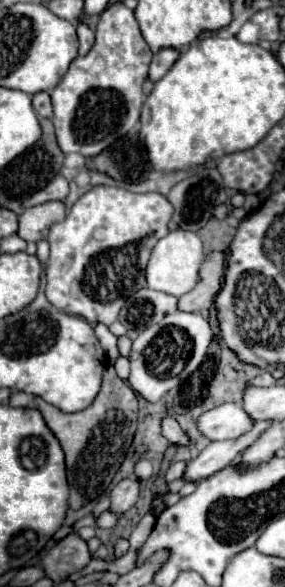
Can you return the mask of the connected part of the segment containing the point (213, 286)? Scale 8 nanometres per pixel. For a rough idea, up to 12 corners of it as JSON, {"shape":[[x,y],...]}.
{"shape":[[213,251],[201,265],[195,289],[179,309],[207,311],[221,291],[225,253]]}

